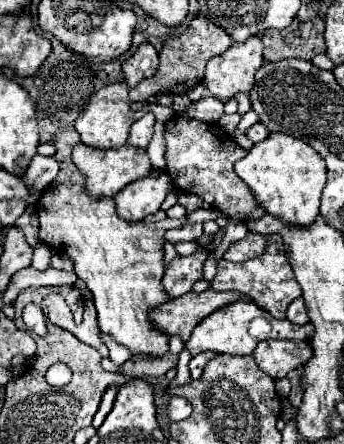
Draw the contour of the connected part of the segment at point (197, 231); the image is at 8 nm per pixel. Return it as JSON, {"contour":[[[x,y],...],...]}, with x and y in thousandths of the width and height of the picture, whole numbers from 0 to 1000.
{"contour":[[[544,500],[532,505],[526,514],[509,514],[509,518],[485,518],[480,523],[480,536],[509,550],[509,545],[526,545],[526,541],[573,541],[590,532],[590,505],[584,500]]]}

